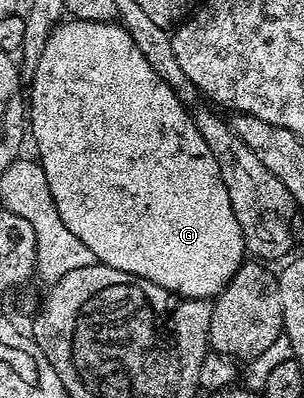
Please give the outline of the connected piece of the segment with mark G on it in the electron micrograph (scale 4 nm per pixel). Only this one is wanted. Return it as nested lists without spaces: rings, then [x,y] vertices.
[[[76,18],[62,20],[54,27],[40,55],[33,81],[28,86],[28,134],[32,142],[34,138],[34,146],[38,149],[36,158],[42,163],[44,176],[48,176],[48,188],[52,192],[52,200],[56,200],[56,212],[60,212],[60,220],[68,224],[68,232],[72,232],[72,236],[92,248],[95,259],[101,265],[152,280],[152,284],[160,284],[160,288],[180,294],[183,298],[207,300],[217,298],[228,280],[232,280],[234,273],[241,268],[248,254],[245,238],[232,210],[228,190],[221,180],[220,167],[212,149],[197,130],[188,106],[177,98],[169,84],[156,76],[156,72],[144,60],[143,53],[136,48],[132,36],[117,21],[89,22]]]

